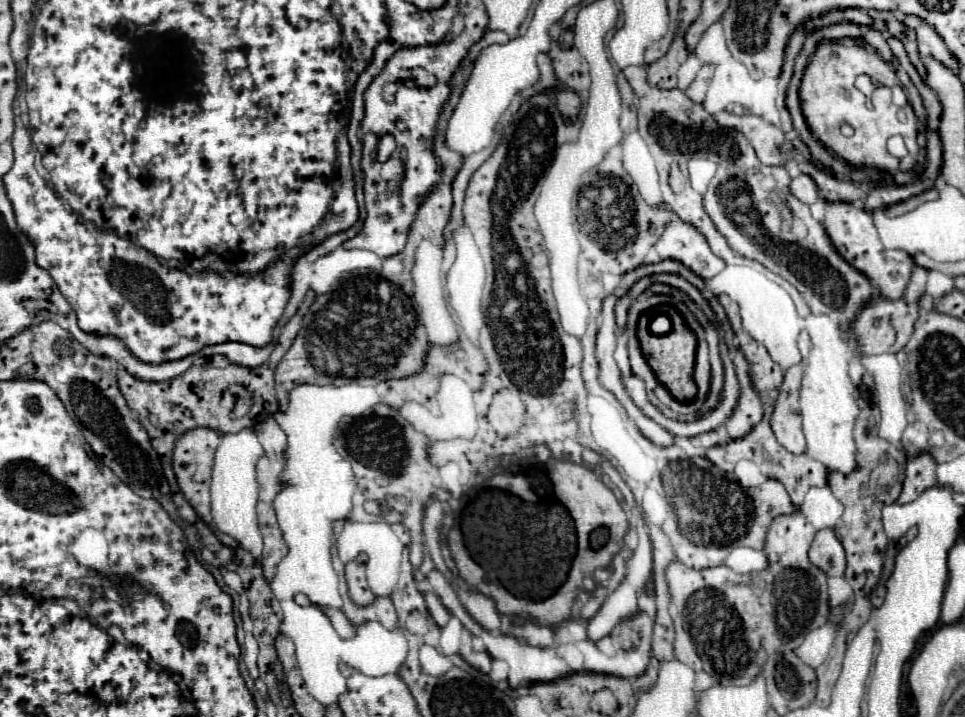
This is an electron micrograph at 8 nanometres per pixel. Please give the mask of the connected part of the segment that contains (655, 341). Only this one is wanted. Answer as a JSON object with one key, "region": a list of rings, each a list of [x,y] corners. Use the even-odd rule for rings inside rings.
{"region":[[[660,305],[660,307],[652,307],[648,309],[640,321],[638,321],[638,341],[642,347],[642,353],[648,361],[648,365],[652,367],[656,379],[682,403],[692,401],[692,397],[696,395],[696,383],[692,379],[692,371],[694,371],[694,355],[696,355],[696,335],[690,331],[690,327],[686,325],[686,321],[682,319],[682,315],[676,311],[676,307],[672,305]],[[658,313],[666,313],[672,319],[672,331],[668,335],[656,337],[650,335],[648,331],[648,321],[658,315]]]}

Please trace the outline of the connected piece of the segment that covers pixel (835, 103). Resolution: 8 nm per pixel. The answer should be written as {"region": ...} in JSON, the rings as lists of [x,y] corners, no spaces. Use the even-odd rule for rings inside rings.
{"region":[[[822,41],[814,55],[810,57],[810,63],[804,71],[802,83],[800,83],[800,105],[802,105],[802,113],[804,119],[810,127],[810,131],[814,133],[814,137],[818,141],[822,141],[826,147],[830,147],[834,153],[838,153],[848,165],[852,167],[876,167],[880,171],[886,171],[890,175],[894,175],[898,169],[904,171],[904,165],[900,159],[896,159],[894,155],[888,153],[886,149],[886,141],[892,135],[902,135],[906,139],[906,147],[908,147],[908,161],[914,163],[916,153],[918,153],[918,119],[912,111],[910,105],[900,107],[898,113],[890,113],[890,115],[878,115],[874,109],[866,107],[866,97],[864,93],[860,93],[854,83],[858,75],[870,75],[876,83],[892,87],[898,85],[898,77],[892,71],[892,67],[878,57],[874,51],[868,51],[860,45],[844,45],[838,41]],[[848,123],[852,125],[854,133],[850,137],[840,133],[840,125]]]}

